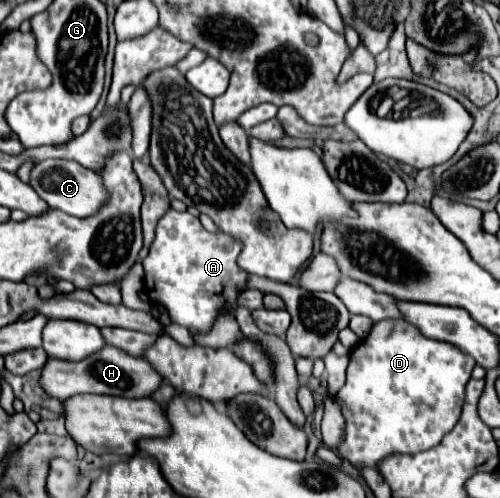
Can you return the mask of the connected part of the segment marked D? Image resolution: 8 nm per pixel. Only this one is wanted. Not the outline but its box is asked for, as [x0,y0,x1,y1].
[338,320,476,468]

